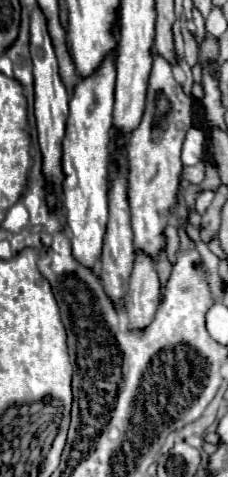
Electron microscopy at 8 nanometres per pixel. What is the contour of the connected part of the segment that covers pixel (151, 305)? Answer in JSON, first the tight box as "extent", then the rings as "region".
{"extent":[126,250,160,328],"region":[[[136,250],[136,260],[128,280],[128,294],[126,294],[130,328],[144,328],[146,324],[150,324],[158,302],[160,302],[160,280],[154,260],[150,254]]]}

